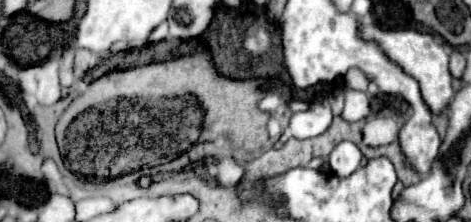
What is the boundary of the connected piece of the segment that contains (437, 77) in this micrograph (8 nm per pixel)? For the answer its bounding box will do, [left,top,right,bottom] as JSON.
[361,24,455,116]

